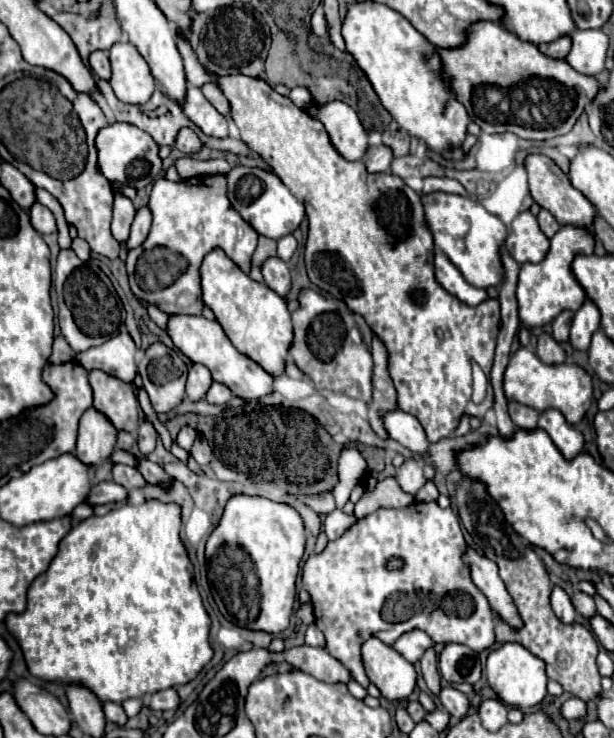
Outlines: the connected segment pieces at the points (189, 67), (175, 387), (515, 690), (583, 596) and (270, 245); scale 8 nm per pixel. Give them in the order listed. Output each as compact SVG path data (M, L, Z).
M177 37L177 43L179 43L179 51L183 55L183 61L185 61L185 73L187 73L187 81L201 87L203 83L207 81L215 81L215 77L207 75L203 65L197 61L197 55L193 53L193 49L187 45L187 41L183 41L181 37Z
M185 371L181 373L179 379L173 379L173 381L167 381L165 385L155 385L147 373L143 375L143 385L149 393L149 399L151 399L151 405L157 413L167 413L171 411L175 405L181 403L183 395L185 395Z
M503 643L499 649L491 651L485 665L487 681L493 687L493 691L499 695L499 699L513 707L533 707L543 701L547 695L547 675L545 675L545 661L533 655L529 649L525 649L519 643Z
M577 591L577 593L571 597L571 601L573 601L577 613L581 613L581 615L587 617L587 619L593 617L593 613L597 611L597 609L595 609L595 603L593 603L593 599L591 599L591 595L587 595L587 593L583 593L583 591Z
M259 237L259 243L257 243L257 249L253 253L253 265L261 265L267 257L273 257L277 251L277 241L275 239L269 239L269 237Z

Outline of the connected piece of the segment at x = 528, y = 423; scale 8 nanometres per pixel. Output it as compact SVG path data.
M509 401L509 415L513 419L513 423L517 427L523 427L523 429L533 429L537 427L537 419L539 419L539 411L533 409L533 407L527 407L527 405L521 405L517 401Z

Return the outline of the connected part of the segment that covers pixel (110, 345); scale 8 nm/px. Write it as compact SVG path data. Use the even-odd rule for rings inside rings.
M123 329L113 335L105 345L97 345L77 355L77 361L87 369L101 369L109 375L119 377L125 383L131 383L137 373L135 365L135 343L131 335Z

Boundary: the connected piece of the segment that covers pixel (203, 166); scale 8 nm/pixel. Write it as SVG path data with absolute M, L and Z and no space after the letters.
M189 155L177 159L175 163L179 175L183 179L189 177L199 177L199 175L217 175L217 173L229 173L233 169L233 165L227 159L211 159L211 161L199 161L193 159Z

